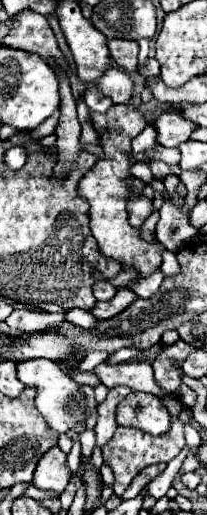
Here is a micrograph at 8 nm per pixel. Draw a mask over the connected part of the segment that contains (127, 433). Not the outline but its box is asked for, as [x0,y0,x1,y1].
[103,398,185,496]

